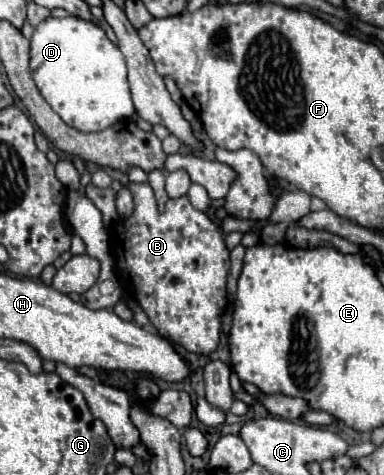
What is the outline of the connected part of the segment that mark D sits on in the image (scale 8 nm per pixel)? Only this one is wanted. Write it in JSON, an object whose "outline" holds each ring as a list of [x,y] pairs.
{"outline":[[[48,16],[42,20],[30,38],[30,70],[40,94],[52,110],[80,132],[100,132],[134,116],[126,60],[94,22],[78,20],[76,16]]]}

